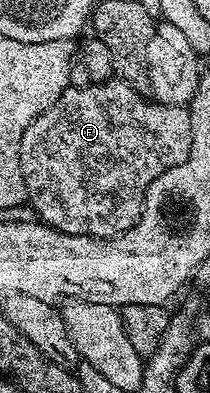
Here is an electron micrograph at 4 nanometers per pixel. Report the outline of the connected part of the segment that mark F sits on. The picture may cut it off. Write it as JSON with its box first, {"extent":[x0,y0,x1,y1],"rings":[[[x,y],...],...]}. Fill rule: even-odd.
{"extent":[20,79,192,237],"rings":[[[111,79],[104,84],[84,83],[81,89],[69,87],[45,113],[32,120],[30,127],[26,127],[20,144],[20,170],[24,176],[24,192],[27,204],[35,216],[36,213],[40,216],[37,218],[43,224],[50,226],[52,229],[57,229],[59,233],[69,233],[70,235],[116,237],[120,233],[125,233],[139,219],[144,206],[144,196],[150,187],[150,183],[154,183],[154,179],[158,179],[158,175],[162,175],[162,171],[166,171],[170,167],[178,167],[183,161],[188,160],[190,139],[192,138],[188,109],[185,106],[162,105],[147,96],[145,96],[146,98],[139,97],[136,93],[139,92],[133,86],[127,85],[125,81],[119,79]]]}

